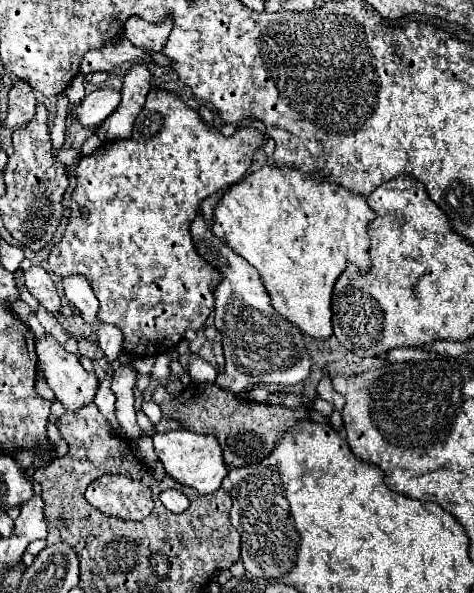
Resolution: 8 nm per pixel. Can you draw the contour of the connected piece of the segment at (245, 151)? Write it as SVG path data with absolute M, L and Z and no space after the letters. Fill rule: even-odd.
M151 90L147 94L147 100L145 100L145 106L143 110L139 112L137 120L135 120L135 126L133 126L133 134L131 138L127 140L117 140L113 142L105 152L93 152L91 156L85 156L81 158L77 170L75 170L75 190L71 194L71 220L69 220L69 226L67 226L67 232L63 236L63 240L59 244L53 246L51 254L49 254L49 266L51 270L65 278L65 276L71 276L71 274L81 274L89 280L95 296L99 298L101 302L101 312L99 312L99 320L101 322L107 322L107 324L115 324L123 330L123 336L125 336L125 342L123 342L123 348L125 352L133 354L133 356L155 356L155 354L165 354L169 350L173 350L185 336L185 330L199 330L209 312L213 310L213 292L217 288L217 284L221 282L221 274L215 272L213 266L209 266L203 258L199 258L199 254L195 252L195 246L193 246L193 240L189 236L189 226L193 222L193 218L197 216L199 212L199 204L209 196L209 194L215 194L223 188L229 188L233 182L237 184L245 172L249 170L251 162L253 162L253 154L255 150L263 148L265 144L265 138L259 130L255 128L239 128L233 136L223 136L221 132L217 132L215 128L209 128L203 124L201 116L191 110L181 98L177 98L175 94L171 92L163 92L163 90ZM87 210L89 216L83 218L81 212Z

